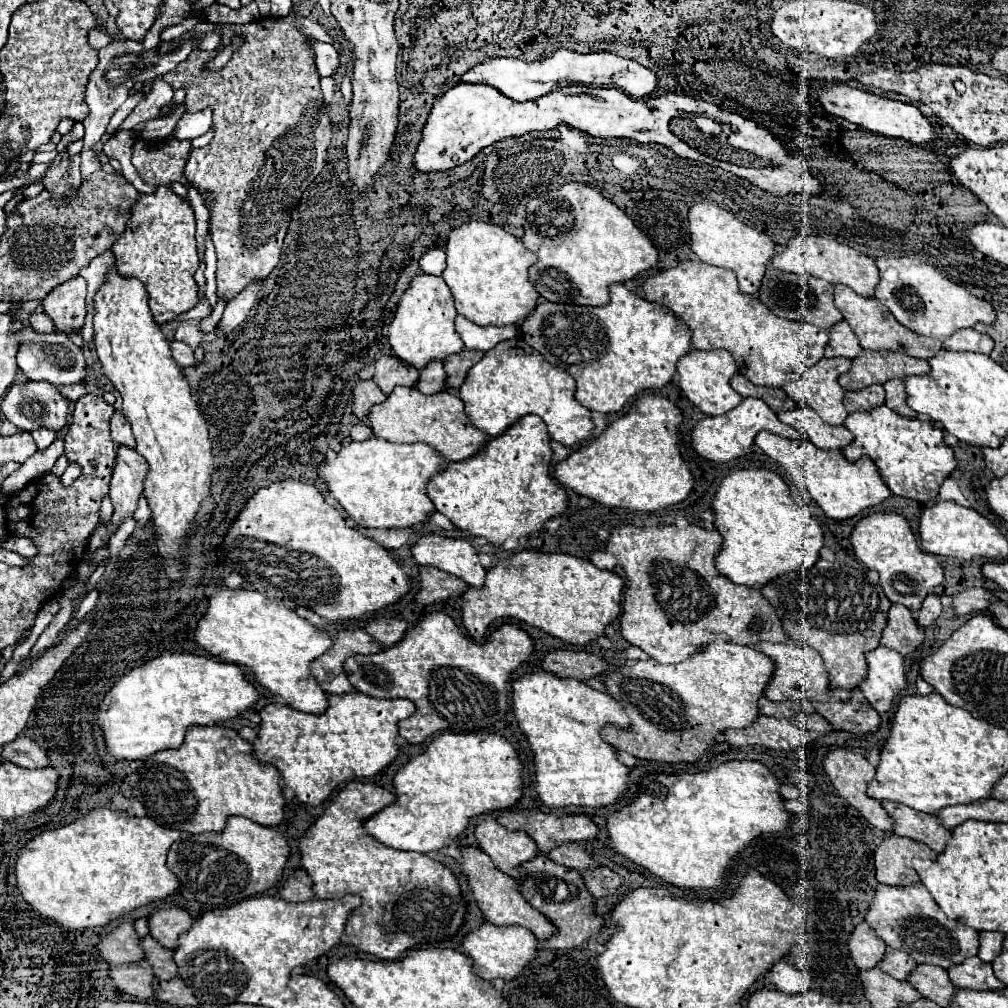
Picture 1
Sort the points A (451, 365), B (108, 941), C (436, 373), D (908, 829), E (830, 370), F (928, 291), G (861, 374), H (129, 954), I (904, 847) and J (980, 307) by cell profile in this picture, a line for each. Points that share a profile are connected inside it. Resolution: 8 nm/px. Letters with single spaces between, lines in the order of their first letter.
A
B H
C
D
E
F J
G
I

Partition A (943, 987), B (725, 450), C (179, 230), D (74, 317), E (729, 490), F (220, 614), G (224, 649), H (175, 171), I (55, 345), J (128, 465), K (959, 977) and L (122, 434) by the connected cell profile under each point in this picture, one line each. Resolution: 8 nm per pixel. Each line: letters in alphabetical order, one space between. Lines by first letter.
A
B
C
D
E
F G
H
I
J
K
L

